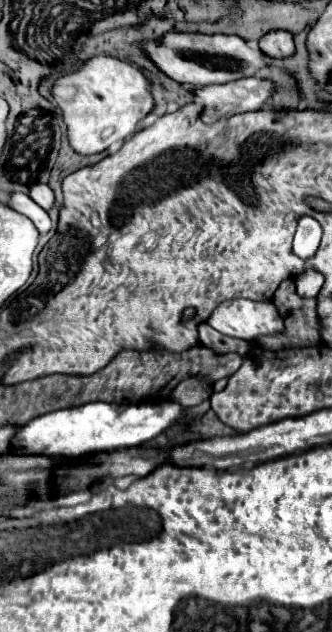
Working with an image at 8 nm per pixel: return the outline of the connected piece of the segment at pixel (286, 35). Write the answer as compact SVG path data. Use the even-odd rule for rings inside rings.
M270 30L260 38L260 50L272 58L286 58L294 54L294 40L288 30Z

